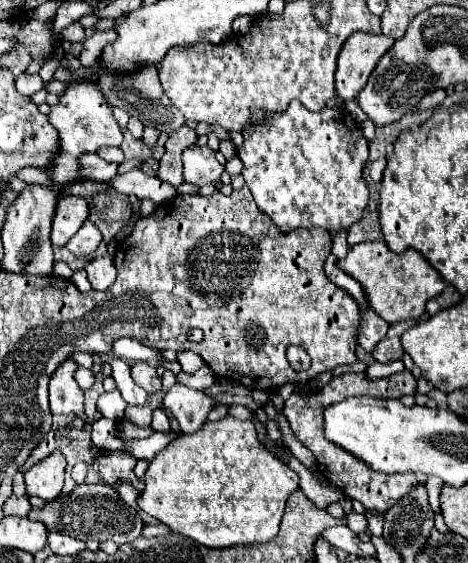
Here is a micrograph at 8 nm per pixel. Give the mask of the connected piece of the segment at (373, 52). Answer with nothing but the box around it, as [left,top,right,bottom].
[335,32,395,102]

